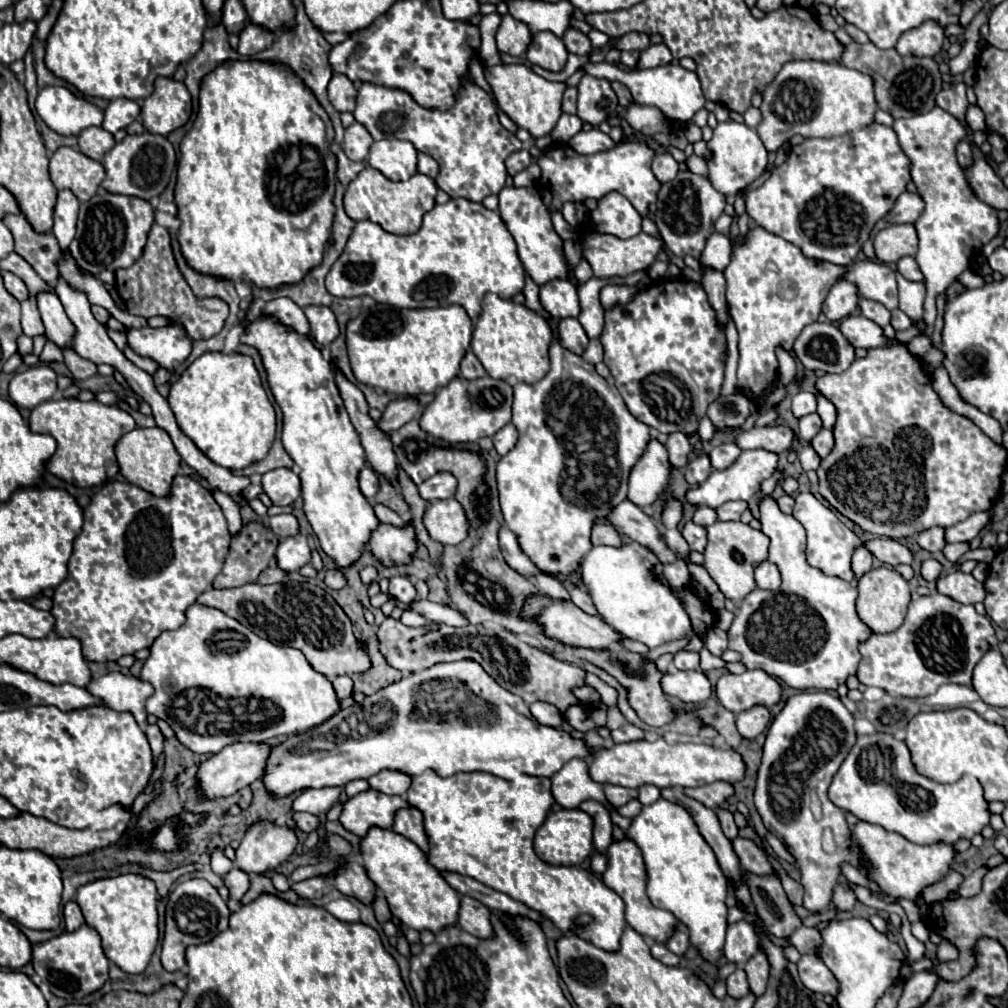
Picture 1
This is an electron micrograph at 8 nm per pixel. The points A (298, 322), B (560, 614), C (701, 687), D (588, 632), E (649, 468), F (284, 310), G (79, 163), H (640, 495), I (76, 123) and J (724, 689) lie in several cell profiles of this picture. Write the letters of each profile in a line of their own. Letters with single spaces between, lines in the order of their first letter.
A F
B D
C
E H
G
I
J

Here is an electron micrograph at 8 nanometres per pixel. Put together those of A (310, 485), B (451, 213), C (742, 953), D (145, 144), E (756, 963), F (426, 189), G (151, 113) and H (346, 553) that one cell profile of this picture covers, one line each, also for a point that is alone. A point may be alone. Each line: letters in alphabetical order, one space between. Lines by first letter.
A H
B
C
D
E
F
G

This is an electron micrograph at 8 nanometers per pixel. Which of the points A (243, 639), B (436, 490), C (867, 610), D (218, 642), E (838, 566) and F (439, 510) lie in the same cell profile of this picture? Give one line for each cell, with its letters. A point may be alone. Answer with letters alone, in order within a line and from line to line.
A D
B
C
E
F

